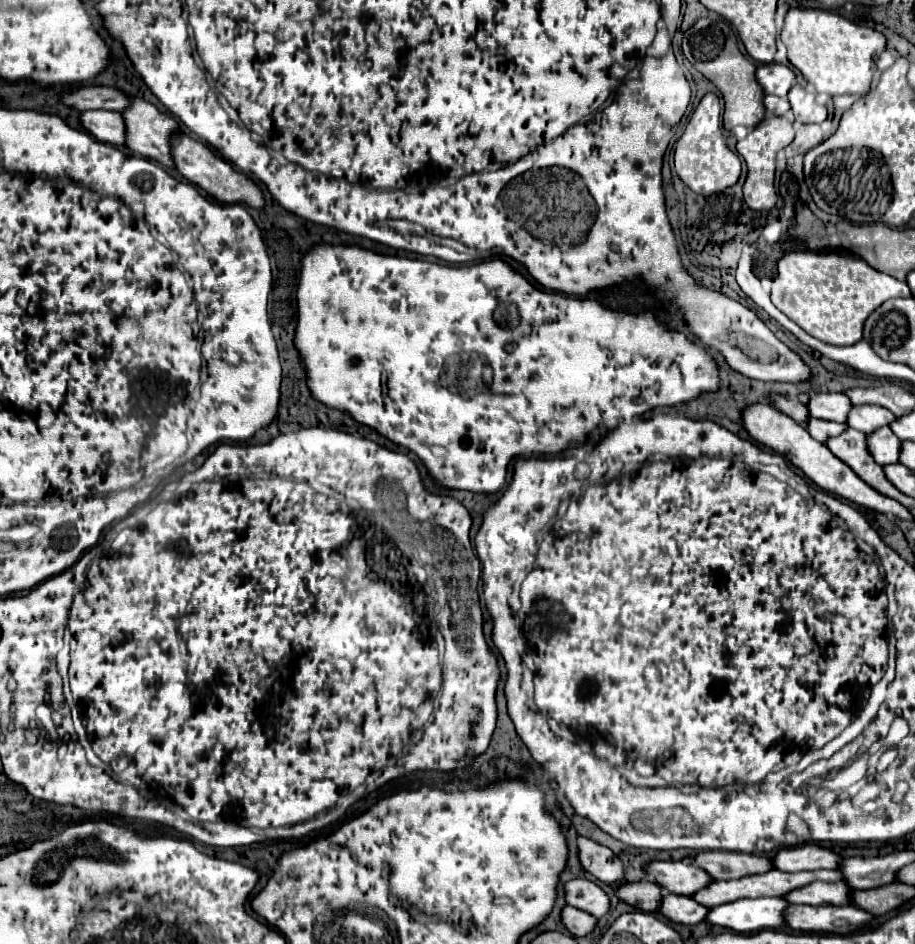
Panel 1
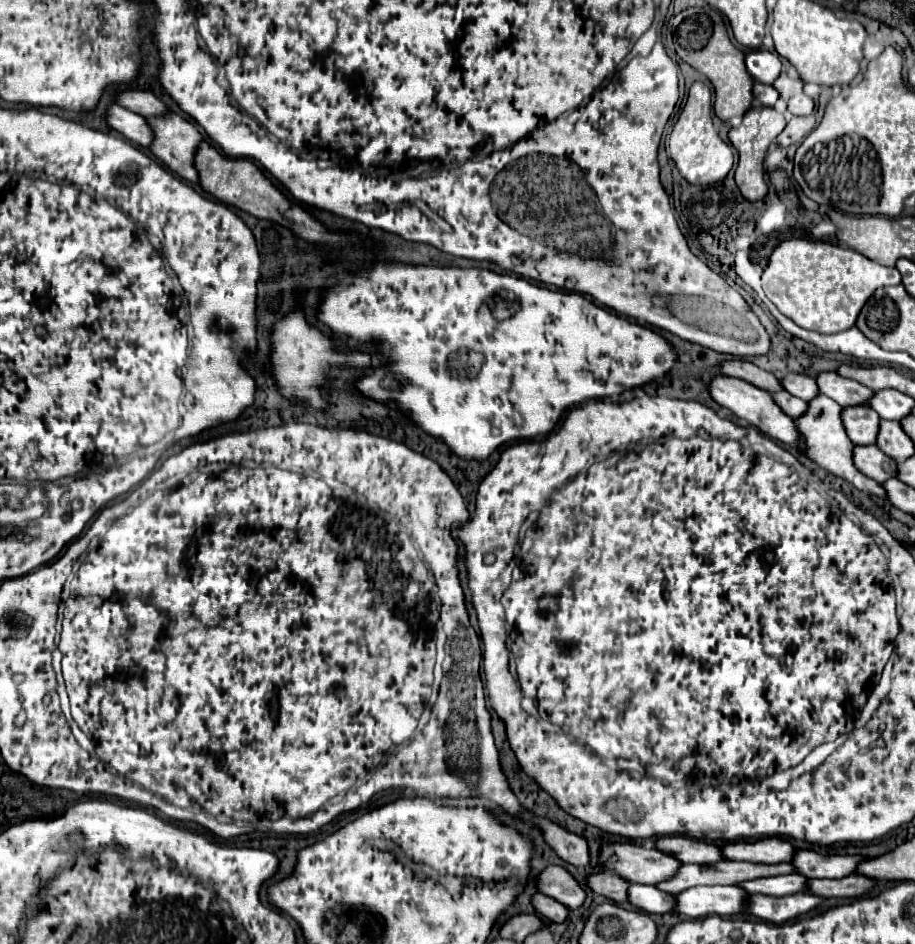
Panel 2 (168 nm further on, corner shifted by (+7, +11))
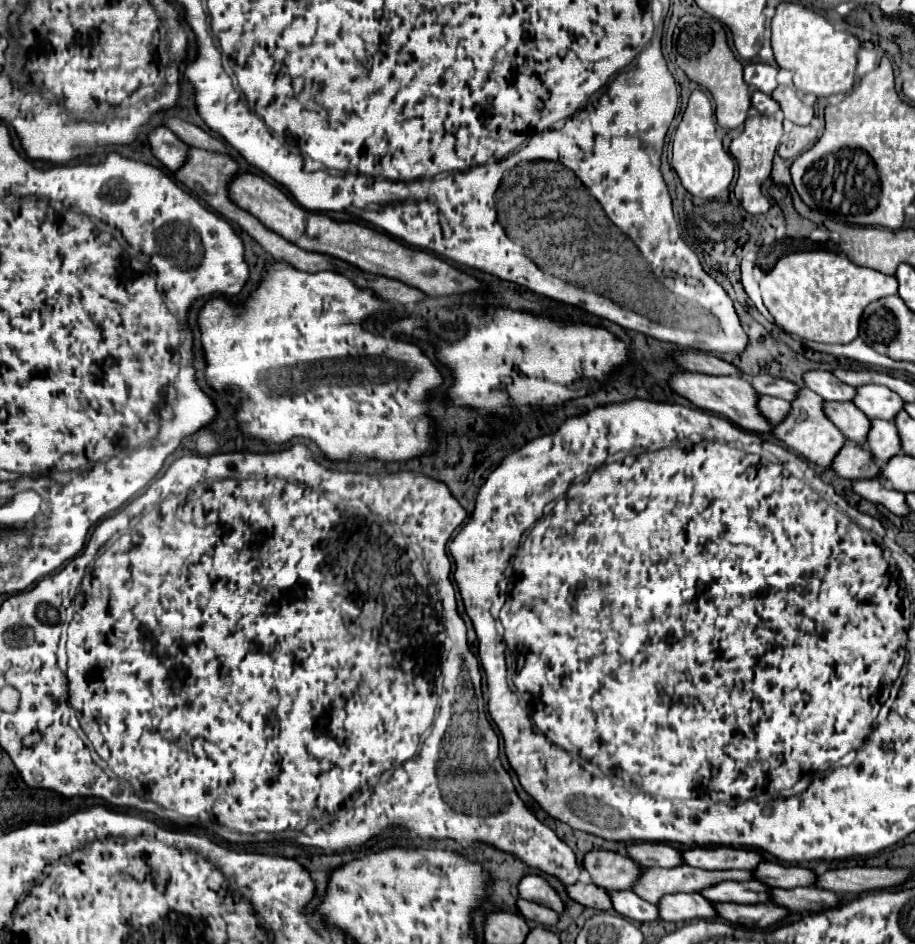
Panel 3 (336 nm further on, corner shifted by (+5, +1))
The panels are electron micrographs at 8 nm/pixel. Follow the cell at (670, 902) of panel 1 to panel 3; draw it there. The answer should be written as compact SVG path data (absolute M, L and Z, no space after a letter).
M624 889L624 891L612 891L608 893L610 895L610 901L612 901L612 907L616 913L628 917L628 919L634 919L634 921L640 921L640 923L646 923L646 921L656 921L658 919L658 907L640 899L634 891L630 889Z

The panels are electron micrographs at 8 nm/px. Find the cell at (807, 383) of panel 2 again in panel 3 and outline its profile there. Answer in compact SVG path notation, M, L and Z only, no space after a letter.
M766 373L752 377L752 387L760 395L772 395L772 397L780 397L780 399L786 399L786 401L792 401L792 395L798 391L798 385L794 385L786 379L766 375Z

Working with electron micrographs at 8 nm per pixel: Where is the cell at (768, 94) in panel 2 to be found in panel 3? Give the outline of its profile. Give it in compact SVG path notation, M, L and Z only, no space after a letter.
M762 91L752 93L752 107L756 107L762 115L774 115L780 109L778 103L770 95L766 95Z

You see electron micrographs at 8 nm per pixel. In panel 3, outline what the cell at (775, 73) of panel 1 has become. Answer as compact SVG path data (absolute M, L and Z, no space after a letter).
M748 63L744 67L744 81L758 91L772 93L776 89L776 67L768 63Z

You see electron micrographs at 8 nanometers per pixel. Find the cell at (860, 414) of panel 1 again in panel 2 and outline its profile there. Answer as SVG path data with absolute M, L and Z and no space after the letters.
M834 371L820 373L818 375L818 387L820 387L820 393L828 395L830 399L834 399L840 407L866 405L868 399L874 395L872 389L860 385L858 381L844 379Z

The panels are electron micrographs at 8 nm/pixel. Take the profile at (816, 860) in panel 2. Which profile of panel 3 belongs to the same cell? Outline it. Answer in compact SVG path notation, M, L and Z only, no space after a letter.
M770 861L758 863L756 869L752 869L752 875L756 877L756 881L768 887L782 887L782 889L814 885L812 879L816 879L816 875L810 869L804 869L798 865L780 865L780 863L770 863Z

